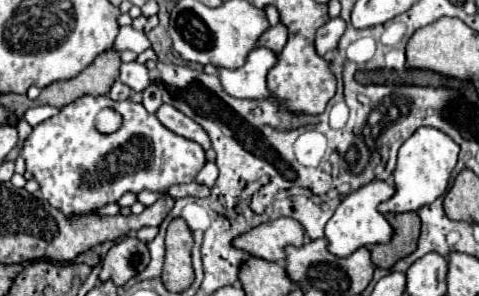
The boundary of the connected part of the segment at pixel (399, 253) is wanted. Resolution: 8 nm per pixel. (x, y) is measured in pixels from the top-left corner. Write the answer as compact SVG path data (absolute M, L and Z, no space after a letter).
M387 213L385 217L393 227L393 237L383 245L371 247L371 261L375 267L391 269L395 261L415 251L421 221L417 213Z

